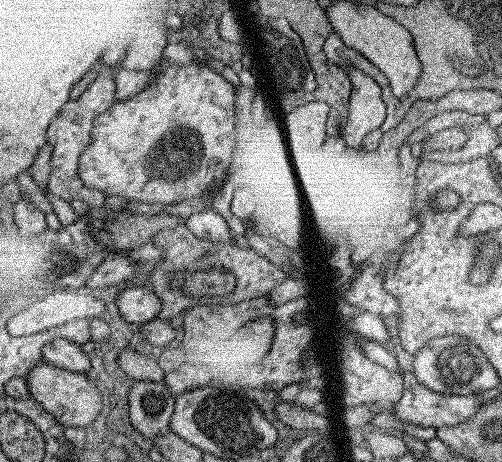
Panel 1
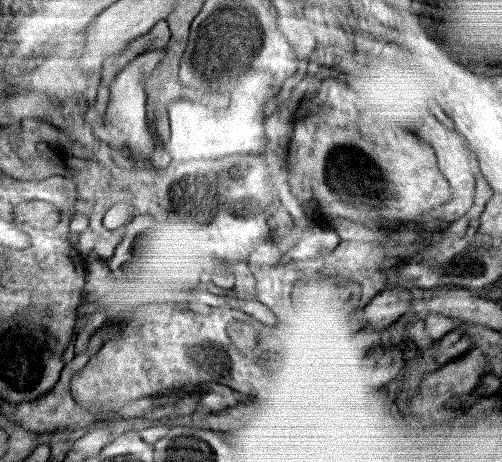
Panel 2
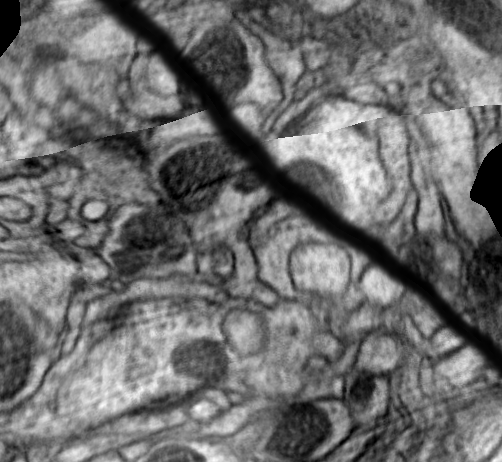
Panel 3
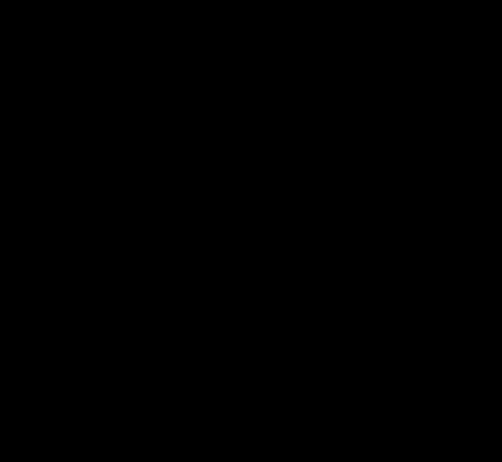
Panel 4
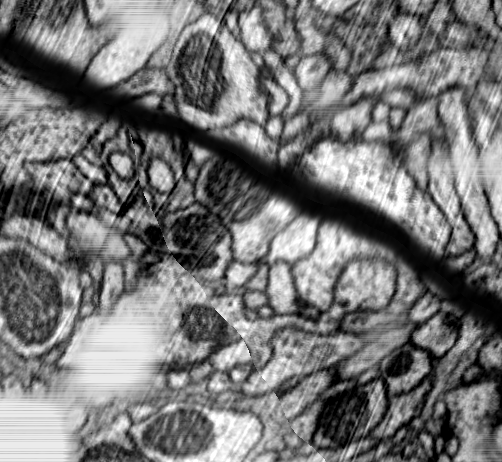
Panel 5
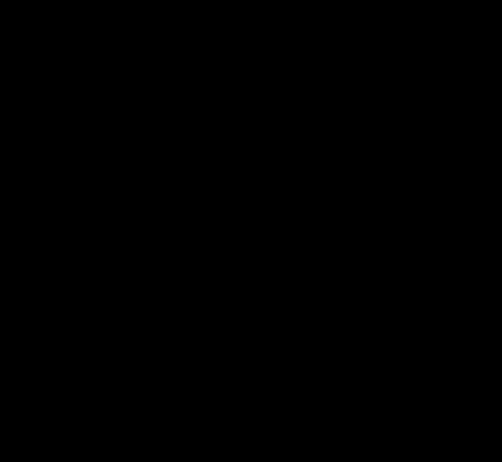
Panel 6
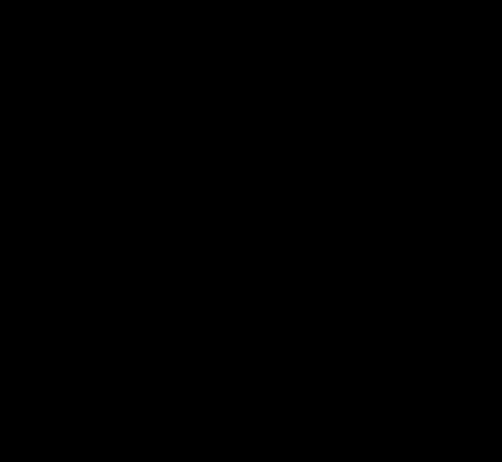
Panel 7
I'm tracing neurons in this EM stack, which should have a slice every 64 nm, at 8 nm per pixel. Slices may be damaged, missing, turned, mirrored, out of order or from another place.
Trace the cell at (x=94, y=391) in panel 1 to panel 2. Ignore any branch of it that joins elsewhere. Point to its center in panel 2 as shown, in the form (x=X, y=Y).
(x=444, y=395)

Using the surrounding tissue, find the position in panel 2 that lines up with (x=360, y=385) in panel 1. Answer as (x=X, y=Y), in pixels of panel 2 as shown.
(x=109, y=378)

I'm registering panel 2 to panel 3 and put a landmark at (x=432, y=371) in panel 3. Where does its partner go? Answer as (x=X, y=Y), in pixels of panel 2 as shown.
(x=436, y=377)

